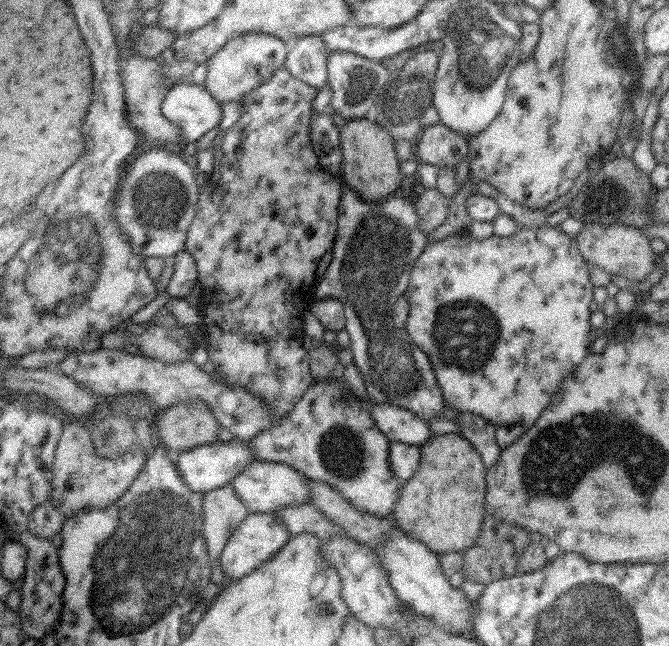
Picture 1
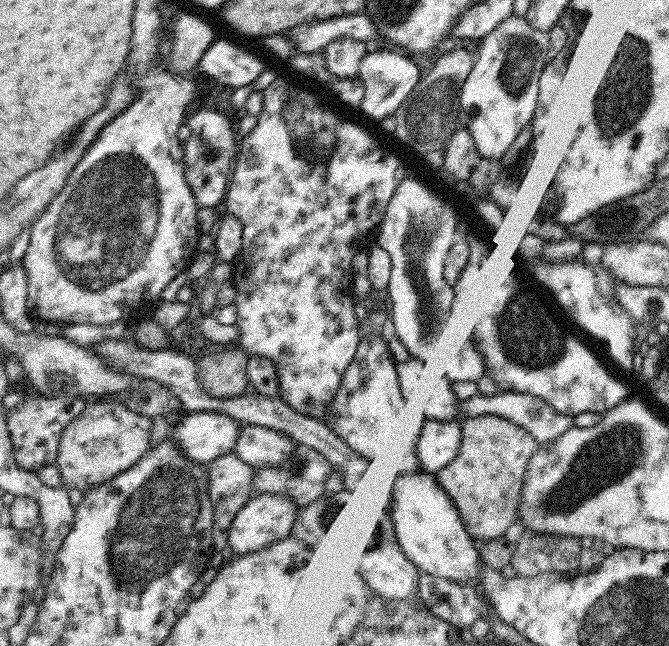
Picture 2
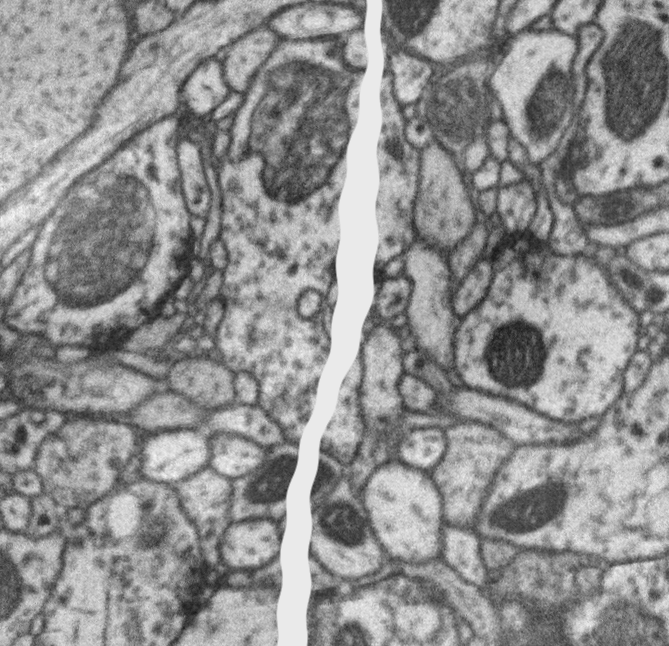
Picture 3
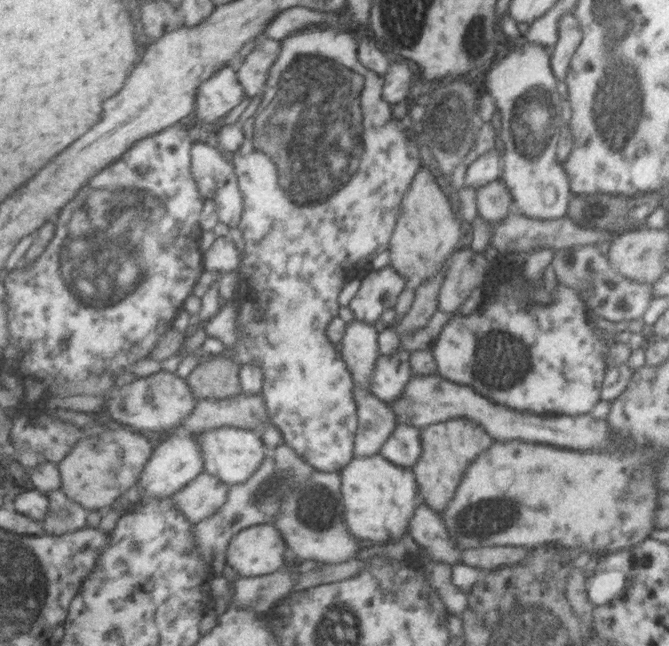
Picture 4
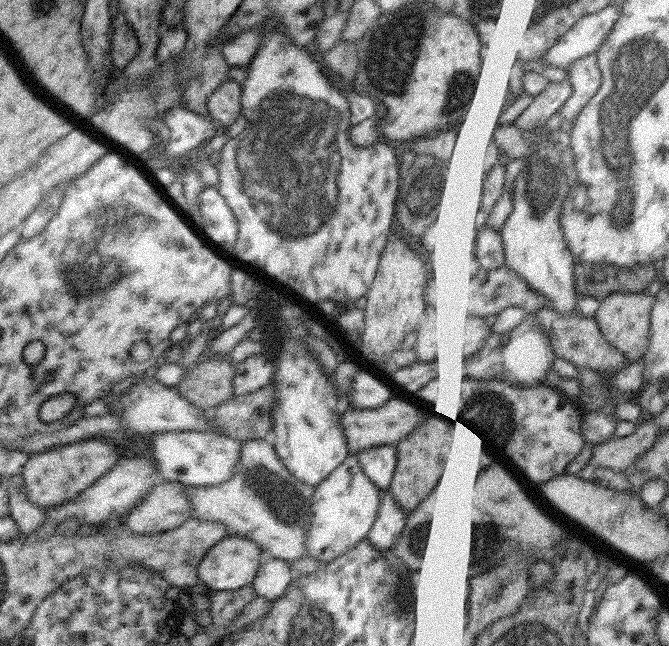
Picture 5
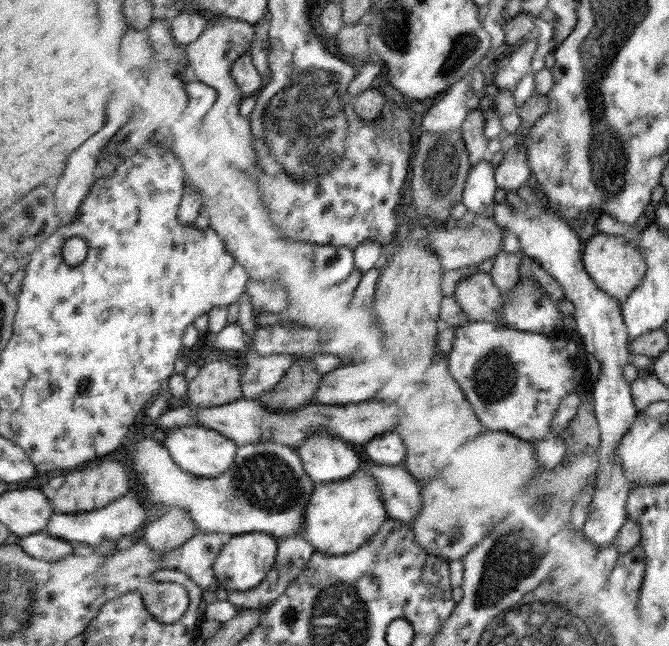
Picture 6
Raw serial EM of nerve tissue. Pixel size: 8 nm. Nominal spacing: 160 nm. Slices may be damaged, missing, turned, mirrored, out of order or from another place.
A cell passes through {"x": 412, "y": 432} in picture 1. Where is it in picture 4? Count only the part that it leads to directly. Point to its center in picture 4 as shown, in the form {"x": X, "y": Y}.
{"x": 393, "y": 375}

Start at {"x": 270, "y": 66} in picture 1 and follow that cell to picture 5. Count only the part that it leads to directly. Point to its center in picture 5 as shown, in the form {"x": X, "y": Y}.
{"x": 227, "y": 104}

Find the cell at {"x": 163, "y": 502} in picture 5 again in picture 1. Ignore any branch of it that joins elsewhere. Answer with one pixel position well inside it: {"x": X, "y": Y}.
{"x": 224, "y": 508}

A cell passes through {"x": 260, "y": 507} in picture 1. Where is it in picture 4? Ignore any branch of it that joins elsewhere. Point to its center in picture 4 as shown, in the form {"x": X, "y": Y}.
{"x": 235, "y": 455}

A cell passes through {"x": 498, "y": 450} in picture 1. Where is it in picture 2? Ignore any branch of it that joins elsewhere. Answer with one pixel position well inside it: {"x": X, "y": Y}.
{"x": 538, "y": 416}

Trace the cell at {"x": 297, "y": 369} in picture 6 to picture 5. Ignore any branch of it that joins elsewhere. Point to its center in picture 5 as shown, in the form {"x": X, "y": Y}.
{"x": 248, "y": 417}

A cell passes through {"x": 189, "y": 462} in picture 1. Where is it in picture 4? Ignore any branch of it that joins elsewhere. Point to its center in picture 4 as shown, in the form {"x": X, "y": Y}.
{"x": 177, "y": 463}

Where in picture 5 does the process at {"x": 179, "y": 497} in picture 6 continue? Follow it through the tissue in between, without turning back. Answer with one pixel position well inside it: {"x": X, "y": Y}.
{"x": 264, "y": 502}

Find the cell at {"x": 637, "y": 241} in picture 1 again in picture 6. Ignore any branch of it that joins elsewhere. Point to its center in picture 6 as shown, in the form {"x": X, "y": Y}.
{"x": 617, "y": 269}

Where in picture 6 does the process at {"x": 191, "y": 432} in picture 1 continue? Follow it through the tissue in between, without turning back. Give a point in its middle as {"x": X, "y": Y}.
{"x": 218, "y": 384}

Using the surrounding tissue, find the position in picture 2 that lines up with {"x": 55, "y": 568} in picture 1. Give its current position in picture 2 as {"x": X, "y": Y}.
{"x": 66, "y": 524}

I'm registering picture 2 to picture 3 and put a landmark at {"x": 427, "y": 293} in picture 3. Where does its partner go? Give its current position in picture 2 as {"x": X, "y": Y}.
{"x": 415, "y": 262}

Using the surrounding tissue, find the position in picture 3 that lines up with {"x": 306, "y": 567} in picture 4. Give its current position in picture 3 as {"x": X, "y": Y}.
{"x": 319, "y": 569}

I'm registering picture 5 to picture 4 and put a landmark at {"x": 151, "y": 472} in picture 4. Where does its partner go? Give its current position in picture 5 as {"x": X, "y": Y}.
{"x": 124, "y": 474}

